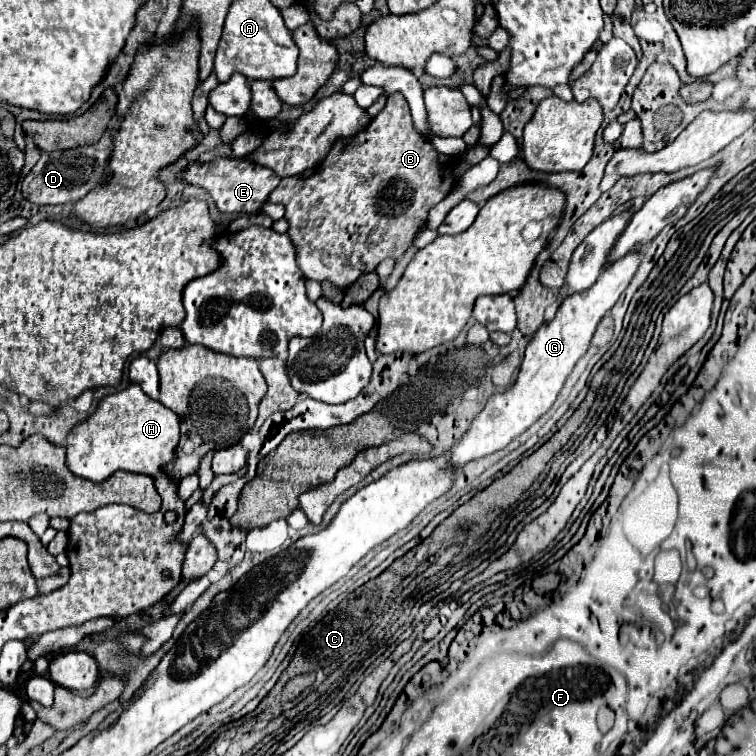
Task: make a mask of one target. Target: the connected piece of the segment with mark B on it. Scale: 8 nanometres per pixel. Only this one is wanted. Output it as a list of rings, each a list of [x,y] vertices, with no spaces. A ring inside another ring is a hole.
[[[397,92],[389,96],[387,106],[363,132],[351,138],[339,138],[311,176],[281,178],[279,186],[269,194],[269,202],[285,206],[289,238],[297,248],[297,264],[305,278],[317,282],[329,280],[339,290],[347,290],[359,276],[375,272],[381,260],[399,260],[411,246],[415,234],[425,226],[429,210],[457,184],[451,166],[445,166],[447,162],[449,158],[441,156],[413,128],[407,100]]]

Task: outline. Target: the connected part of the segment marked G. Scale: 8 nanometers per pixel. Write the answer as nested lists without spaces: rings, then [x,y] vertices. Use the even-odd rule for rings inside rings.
[[[633,252],[617,260],[599,276],[599,280],[589,290],[569,296],[567,300],[561,302],[555,318],[547,326],[541,326],[539,332],[529,342],[515,384],[509,390],[491,396],[485,408],[473,418],[469,430],[459,438],[457,444],[451,446],[449,466],[463,468],[471,460],[489,456],[505,448],[513,438],[523,434],[533,422],[537,422],[553,406],[557,394],[565,384],[565,378],[575,368],[577,360],[587,352],[599,320],[611,310],[611,306],[617,302],[621,292],[629,286],[635,270],[639,268],[639,262],[641,262],[641,252]]]

